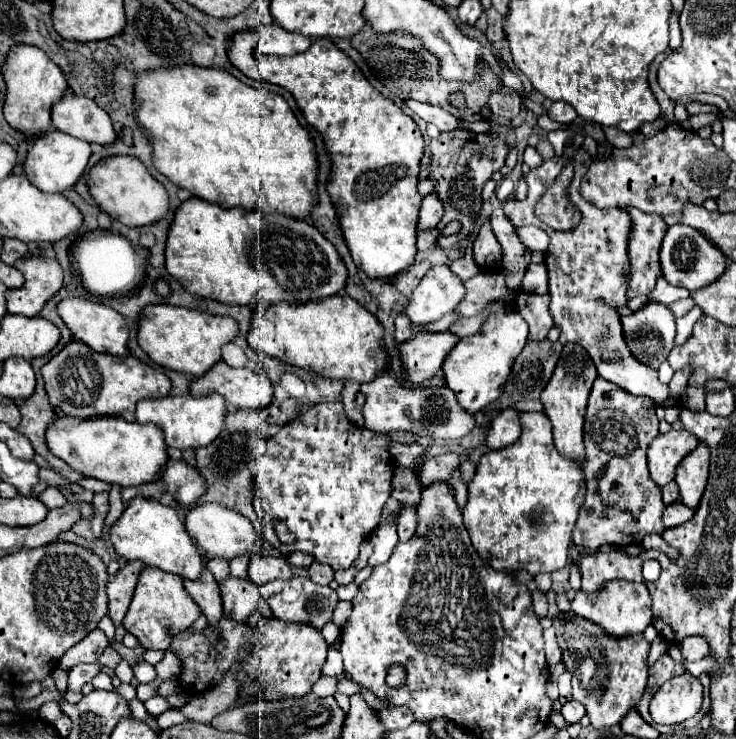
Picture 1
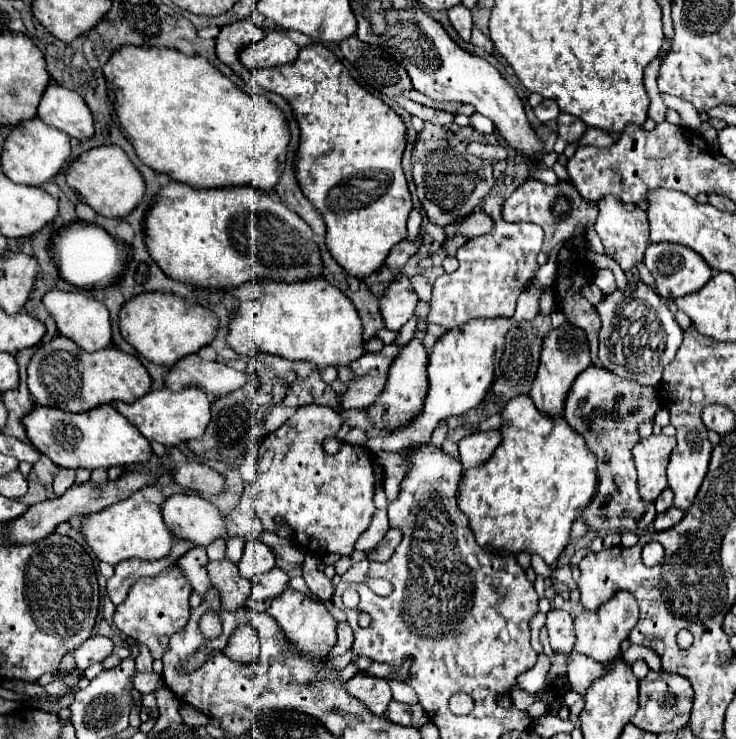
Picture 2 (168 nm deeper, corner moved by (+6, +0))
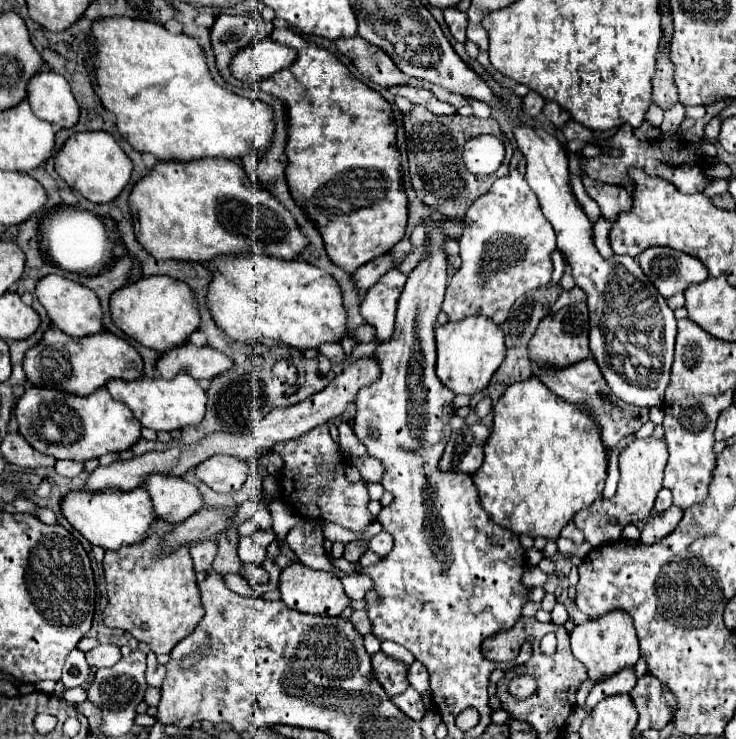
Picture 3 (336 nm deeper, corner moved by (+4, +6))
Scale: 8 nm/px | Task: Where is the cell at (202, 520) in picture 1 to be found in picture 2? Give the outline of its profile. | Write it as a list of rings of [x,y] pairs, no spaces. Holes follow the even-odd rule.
[[[176,493],[160,505],[162,517],[174,537],[188,539],[194,545],[208,547],[214,539],[228,539],[224,517],[200,495]]]

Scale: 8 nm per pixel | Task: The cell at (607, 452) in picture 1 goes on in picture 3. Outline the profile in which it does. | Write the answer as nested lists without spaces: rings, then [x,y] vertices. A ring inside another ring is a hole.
[[[588,357],[576,365],[570,365],[568,369],[558,369],[558,371],[542,369],[536,363],[532,363],[532,373],[538,379],[542,379],[542,383],[546,383],[546,387],[552,393],[556,393],[558,397],[562,397],[564,401],[568,401],[572,405],[578,405],[582,411],[586,411],[598,423],[602,443],[608,451],[612,451],[620,443],[620,439],[636,433],[648,421],[648,407],[634,407],[634,405],[628,405],[628,407],[620,405],[618,407],[618,399],[608,389],[606,381],[604,381],[596,361],[592,361],[592,357]]]

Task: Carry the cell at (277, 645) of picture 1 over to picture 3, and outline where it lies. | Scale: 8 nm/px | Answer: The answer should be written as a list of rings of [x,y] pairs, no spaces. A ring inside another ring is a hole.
[[[294,563],[280,573],[280,599],[288,609],[320,617],[340,617],[344,609],[360,609],[360,601],[350,601],[336,577],[328,571],[314,571],[302,563]]]

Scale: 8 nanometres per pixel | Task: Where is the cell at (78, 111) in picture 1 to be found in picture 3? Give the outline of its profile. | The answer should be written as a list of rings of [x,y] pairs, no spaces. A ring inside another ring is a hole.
[[[40,71],[32,77],[28,83],[28,103],[40,119],[58,129],[72,129],[80,119],[80,105],[72,95],[70,83],[54,71]]]

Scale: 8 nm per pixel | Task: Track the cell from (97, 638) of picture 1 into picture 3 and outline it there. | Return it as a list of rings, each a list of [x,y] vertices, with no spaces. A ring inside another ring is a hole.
[[[100,643],[98,647],[90,649],[86,653],[86,661],[90,667],[112,667],[122,659],[120,655],[120,647],[114,643]]]

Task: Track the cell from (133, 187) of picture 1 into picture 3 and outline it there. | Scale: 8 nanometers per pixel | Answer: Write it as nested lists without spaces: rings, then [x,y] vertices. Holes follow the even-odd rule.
[[[84,131],[74,133],[64,147],[56,155],[56,173],[82,197],[92,203],[110,203],[114,201],[122,189],[128,185],[132,177],[132,161],[116,143],[116,139],[106,131]]]

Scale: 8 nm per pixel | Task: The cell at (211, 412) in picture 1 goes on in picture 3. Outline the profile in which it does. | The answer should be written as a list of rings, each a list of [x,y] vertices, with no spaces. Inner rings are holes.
[[[178,373],[178,377],[170,381],[142,377],[138,381],[128,383],[114,379],[106,385],[106,389],[116,401],[122,401],[130,407],[130,411],[142,423],[142,427],[154,431],[174,431],[184,429],[188,425],[198,425],[206,413],[206,391],[194,377],[188,377],[188,373]]]

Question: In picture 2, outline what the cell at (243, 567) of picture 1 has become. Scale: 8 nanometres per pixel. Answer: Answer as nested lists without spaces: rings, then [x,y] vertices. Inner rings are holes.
[[[230,537],[230,539],[228,539],[228,547],[226,547],[226,557],[228,557],[230,561],[238,563],[240,557],[242,557],[244,543],[246,543],[244,537]]]

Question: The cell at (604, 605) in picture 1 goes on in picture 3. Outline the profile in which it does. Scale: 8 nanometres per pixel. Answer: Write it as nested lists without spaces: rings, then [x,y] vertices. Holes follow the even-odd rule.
[[[614,609],[604,613],[598,619],[588,619],[584,623],[578,623],[570,631],[570,645],[572,645],[574,657],[586,665],[588,677],[592,679],[606,679],[628,665],[636,665],[640,657],[632,617],[622,609]]]

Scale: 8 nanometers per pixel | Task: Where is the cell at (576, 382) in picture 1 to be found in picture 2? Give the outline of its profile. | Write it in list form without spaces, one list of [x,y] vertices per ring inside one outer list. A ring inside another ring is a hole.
[[[564,323],[558,329],[550,331],[542,339],[540,365],[538,365],[536,379],[534,379],[532,389],[530,389],[530,397],[534,399],[536,407],[542,413],[548,413],[548,415],[562,413],[566,393],[570,391],[574,379],[590,365],[592,365],[592,361],[590,361],[590,343],[586,339],[586,333],[580,327],[574,327],[572,323]]]

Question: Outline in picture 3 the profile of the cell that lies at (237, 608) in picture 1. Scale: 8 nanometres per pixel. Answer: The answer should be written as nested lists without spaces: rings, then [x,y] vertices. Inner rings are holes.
[[[224,531],[218,539],[218,553],[214,557],[212,569],[216,573],[228,575],[228,573],[238,573],[242,575],[242,561],[236,553],[238,545],[238,533],[236,531]]]

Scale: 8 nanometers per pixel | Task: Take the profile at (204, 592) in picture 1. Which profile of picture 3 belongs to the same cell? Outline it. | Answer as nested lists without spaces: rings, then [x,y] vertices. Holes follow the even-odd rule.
[[[200,541],[190,545],[190,555],[194,559],[194,569],[200,573],[206,573],[216,557],[216,543],[214,541]]]

